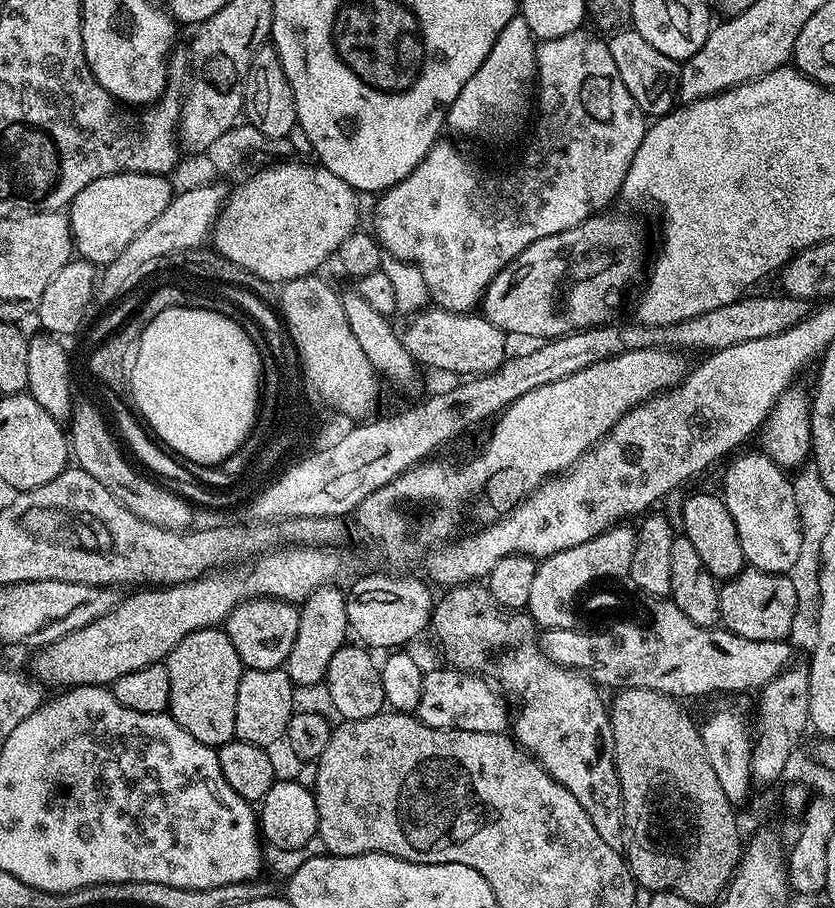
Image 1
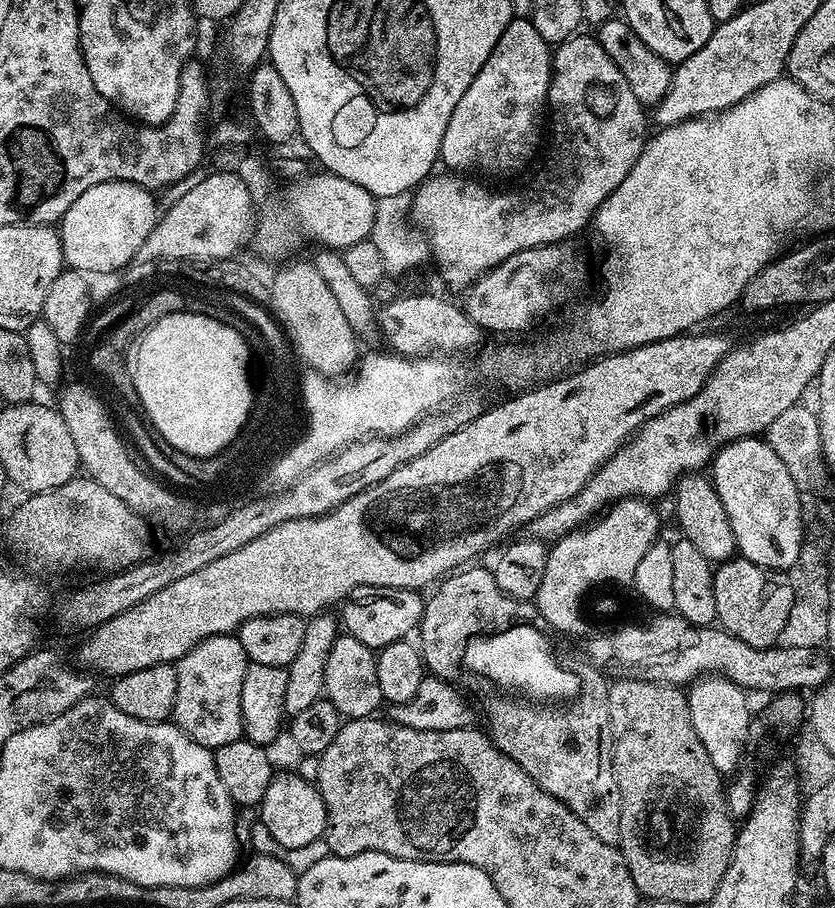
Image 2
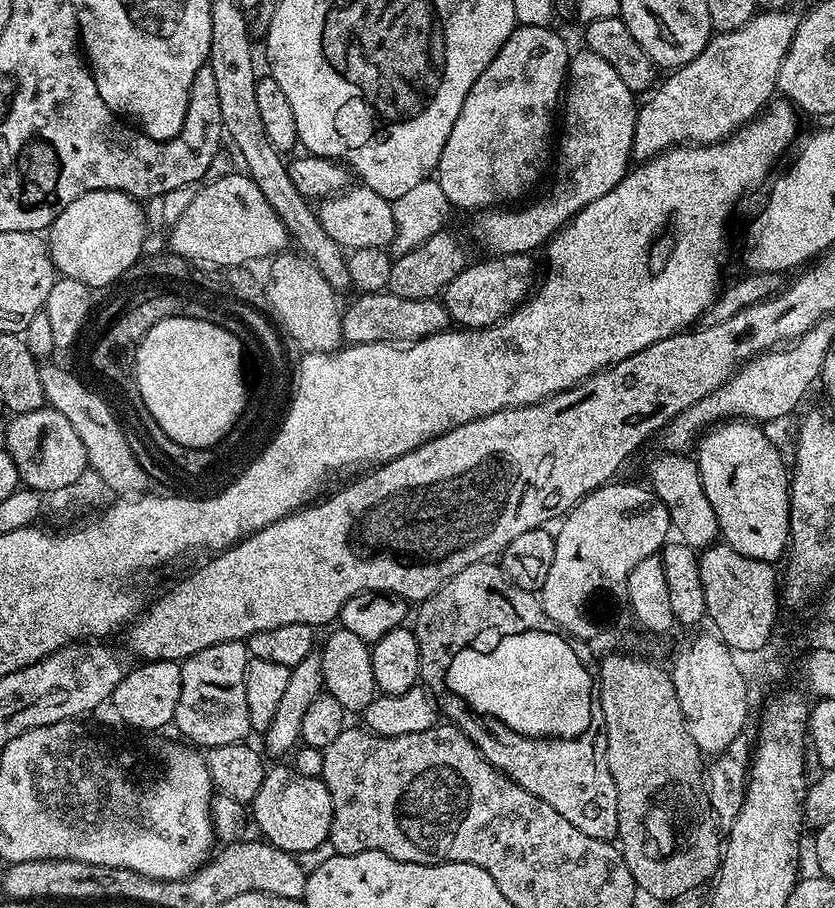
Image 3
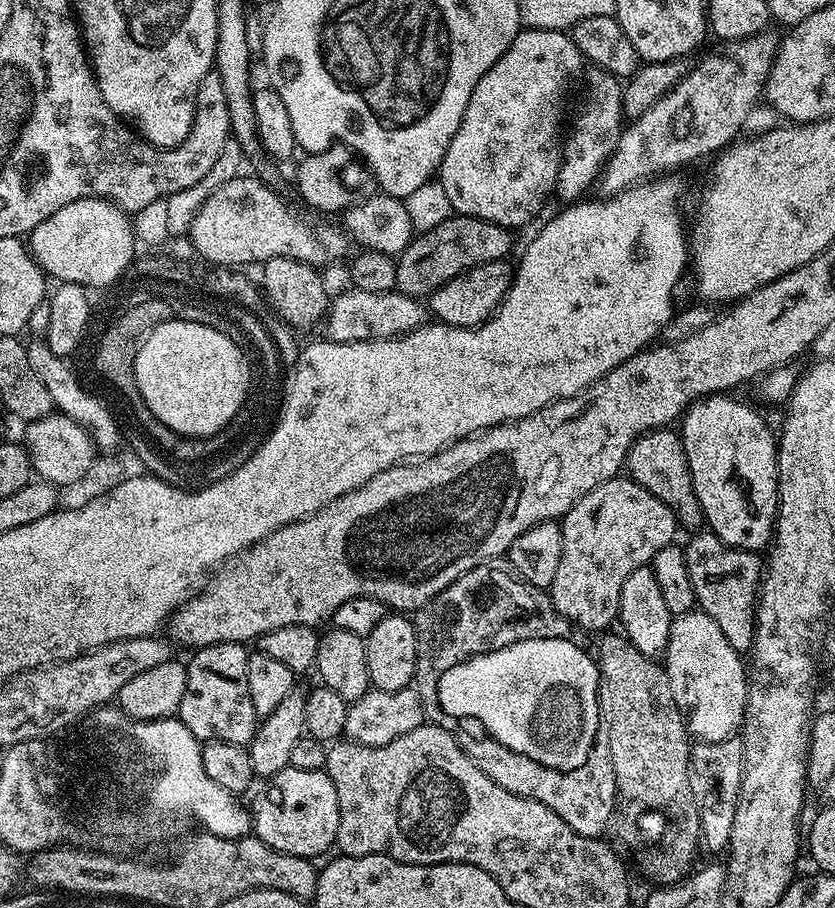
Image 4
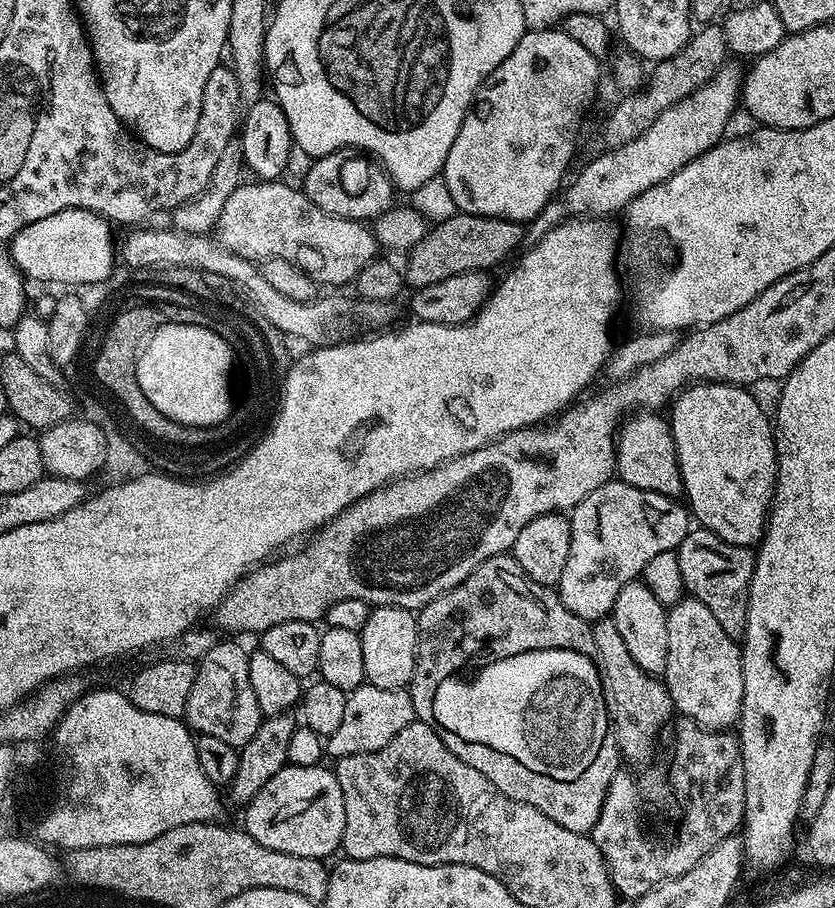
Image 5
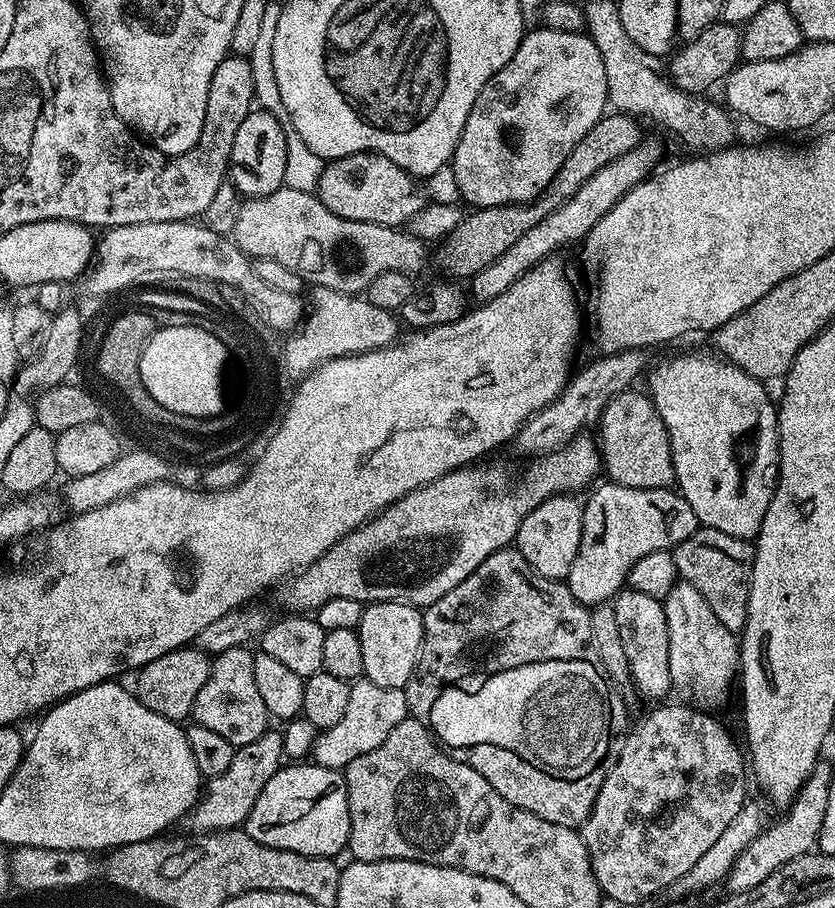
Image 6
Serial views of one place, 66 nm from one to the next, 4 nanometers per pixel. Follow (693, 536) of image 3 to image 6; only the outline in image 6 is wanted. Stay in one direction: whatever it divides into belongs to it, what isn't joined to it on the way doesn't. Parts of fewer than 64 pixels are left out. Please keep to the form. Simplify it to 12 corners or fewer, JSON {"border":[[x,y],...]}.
{"border":[[631,388],[600,414],[607,479],[676,483],[669,432],[651,397]]}

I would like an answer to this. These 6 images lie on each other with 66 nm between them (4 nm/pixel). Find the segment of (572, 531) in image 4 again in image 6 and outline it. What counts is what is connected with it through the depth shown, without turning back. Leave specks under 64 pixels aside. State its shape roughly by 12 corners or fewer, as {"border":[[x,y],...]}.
{"border":[[604,482],[582,507],[570,594],[609,603],[630,566],[701,527],[672,488]]}

